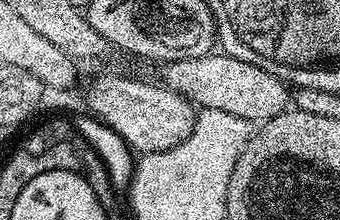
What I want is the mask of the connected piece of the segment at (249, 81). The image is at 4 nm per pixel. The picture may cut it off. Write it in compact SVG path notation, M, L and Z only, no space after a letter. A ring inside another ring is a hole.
M213 50L206 56L171 61L160 70L160 83L175 90L175 94L198 109L227 110L227 114L235 114L235 118L264 122L286 111L291 104L291 88L286 81L259 66L251 66L251 62L231 58L220 50Z

